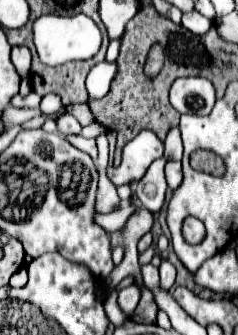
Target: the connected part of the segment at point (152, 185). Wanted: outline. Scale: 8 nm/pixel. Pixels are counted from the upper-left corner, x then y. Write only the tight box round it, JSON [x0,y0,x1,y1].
[136,156,168,214]

